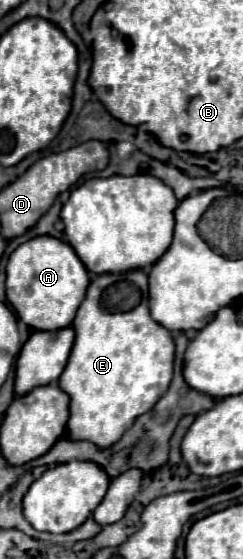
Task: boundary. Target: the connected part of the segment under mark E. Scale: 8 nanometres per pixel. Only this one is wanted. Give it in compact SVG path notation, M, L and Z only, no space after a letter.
M129 270L121 274L99 274L97 278L91 280L87 296L73 320L75 344L69 362L59 378L59 386L71 398L71 416L67 422L69 438L89 438L89 442L97 442L97 446L109 448L123 436L125 430L131 428L137 416L151 410L155 402L167 392L173 376L175 342L171 338L171 332L151 318L147 302L143 300L139 304L141 291L145 293L147 290L148 275L143 270Z

